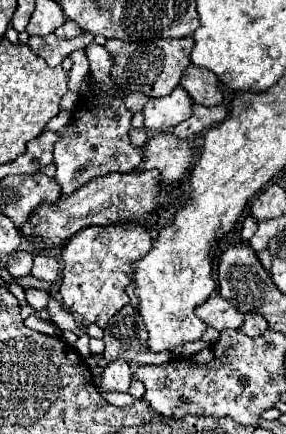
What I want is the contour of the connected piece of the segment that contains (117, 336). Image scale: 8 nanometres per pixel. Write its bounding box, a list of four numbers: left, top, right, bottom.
[105,305,171,365]

